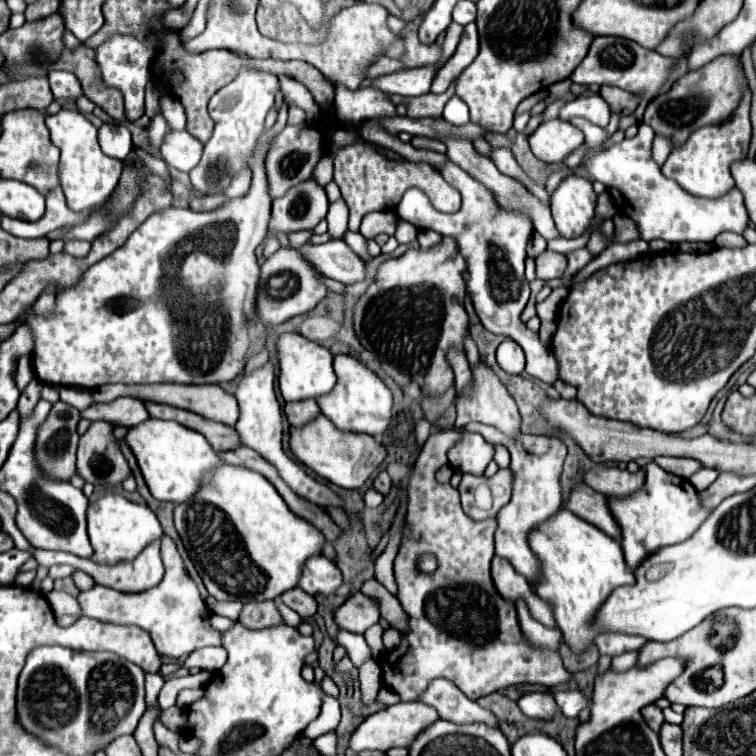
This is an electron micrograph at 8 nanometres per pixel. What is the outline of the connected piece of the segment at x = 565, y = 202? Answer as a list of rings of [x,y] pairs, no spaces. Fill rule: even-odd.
[[[574,174],[566,176],[552,194],[550,208],[560,236],[582,236],[590,228],[596,208],[596,194],[592,190],[592,182]]]

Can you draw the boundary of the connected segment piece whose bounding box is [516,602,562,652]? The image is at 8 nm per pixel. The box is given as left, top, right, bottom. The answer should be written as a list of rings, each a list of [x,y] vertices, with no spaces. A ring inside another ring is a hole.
[[[518,602],[516,610],[518,610],[518,620],[520,620],[520,626],[522,626],[522,632],[526,634],[528,642],[534,644],[534,646],[558,652],[558,644],[562,640],[562,632],[558,628],[544,628],[540,622],[536,622],[528,614],[528,608],[524,606],[524,602]]]

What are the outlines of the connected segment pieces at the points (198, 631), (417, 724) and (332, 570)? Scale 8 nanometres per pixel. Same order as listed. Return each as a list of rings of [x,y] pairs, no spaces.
[[[162,536],[160,554],[162,554],[165,574],[156,588],[150,588],[140,594],[124,594],[124,592],[106,588],[106,622],[126,624],[126,626],[136,624],[144,628],[150,634],[158,654],[166,658],[182,658],[192,654],[198,648],[220,646],[222,634],[210,626],[212,612],[206,608],[204,600],[200,598],[200,592],[194,580],[186,574],[184,562],[172,538]]]
[[[416,700],[416,702],[400,702],[400,704],[394,704],[390,708],[384,708],[380,712],[374,712],[372,716],[368,716],[354,732],[354,736],[350,738],[350,748],[354,752],[360,752],[360,750],[390,750],[392,746],[402,746],[402,748],[410,748],[412,740],[430,724],[434,724],[438,720],[438,712]]]
[[[312,556],[312,560],[304,562],[304,572],[300,576],[300,588],[308,594],[332,594],[342,584],[342,574],[334,562],[326,556]]]

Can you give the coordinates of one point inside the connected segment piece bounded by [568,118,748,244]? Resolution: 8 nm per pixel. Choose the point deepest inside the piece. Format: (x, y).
(661, 209)

